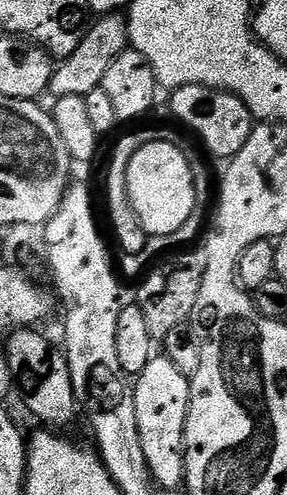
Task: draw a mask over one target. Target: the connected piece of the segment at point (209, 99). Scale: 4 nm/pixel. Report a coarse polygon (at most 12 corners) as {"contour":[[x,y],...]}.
{"contour":[[183,85],[168,98],[215,158],[234,159],[255,120],[231,92]]}

